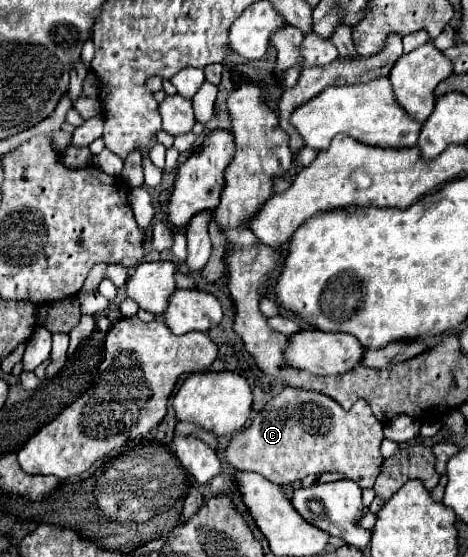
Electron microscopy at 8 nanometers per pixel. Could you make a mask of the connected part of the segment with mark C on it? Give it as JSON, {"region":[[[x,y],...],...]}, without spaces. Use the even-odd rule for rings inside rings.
{"region":[[[284,387],[274,399],[264,405],[262,411],[256,413],[256,417],[244,431],[238,431],[232,437],[226,449],[226,461],[236,471],[252,471],[278,485],[288,485],[314,473],[342,473],[346,475],[346,479],[356,481],[364,489],[374,487],[380,463],[384,461],[380,455],[382,439],[382,423],[372,415],[370,405],[364,399],[356,401],[354,407],[346,413],[334,399],[318,391],[306,391],[302,387]]]}

